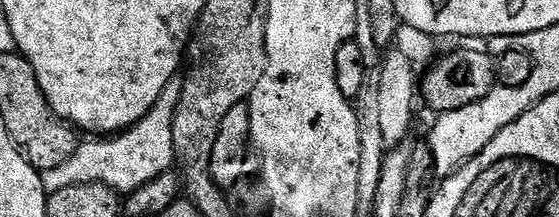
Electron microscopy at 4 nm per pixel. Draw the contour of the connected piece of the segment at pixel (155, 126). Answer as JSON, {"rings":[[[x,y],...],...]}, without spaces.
{"rings":[[[173,78],[165,85],[148,115],[142,117],[136,125],[130,126],[119,135],[92,138],[89,139],[90,142],[81,141],[68,160],[41,173],[42,187],[51,194],[75,184],[104,183],[113,188],[115,193],[128,196],[159,174],[167,173],[176,162],[175,144],[172,143],[172,120],[175,118],[176,104],[179,103],[182,91],[182,78]]]}

